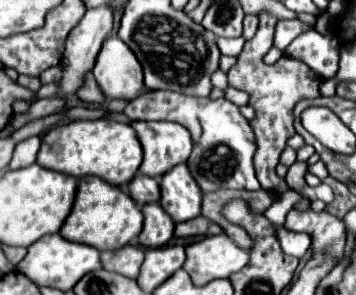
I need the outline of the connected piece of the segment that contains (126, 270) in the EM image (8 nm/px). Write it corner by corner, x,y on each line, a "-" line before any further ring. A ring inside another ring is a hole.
127,244
119,250
101,252
101,262
103,262
105,270
113,270
113,272
121,272
123,276
137,278
139,268
143,264
143,256
145,256
145,252
141,246

